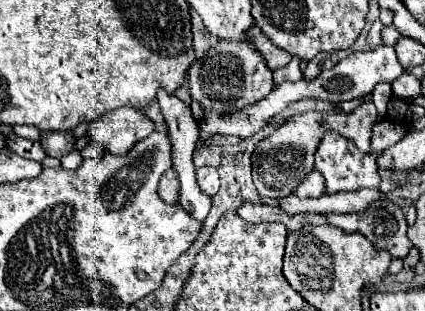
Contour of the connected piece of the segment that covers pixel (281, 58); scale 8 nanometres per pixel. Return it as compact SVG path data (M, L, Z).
M252 27L252 39L254 39L254 45L258 45L262 57L266 57L266 65L274 71L274 69L282 69L290 63L292 55L286 53L284 49L278 49L268 37L264 37L264 33L260 33L258 27Z

